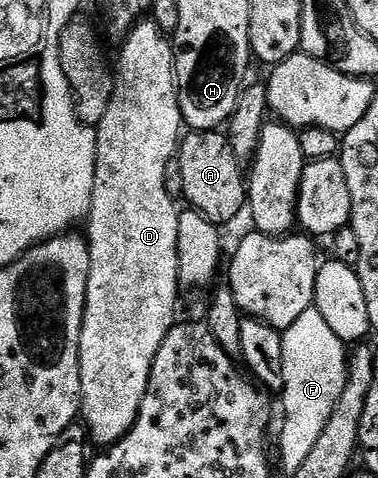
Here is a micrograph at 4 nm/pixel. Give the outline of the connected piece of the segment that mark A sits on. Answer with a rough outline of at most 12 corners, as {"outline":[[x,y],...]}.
{"outline":[[187,133],[181,197],[219,228],[247,209],[244,166],[225,133]]}

